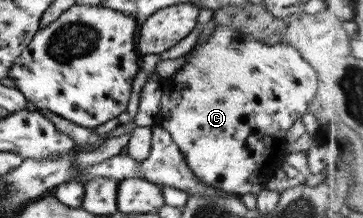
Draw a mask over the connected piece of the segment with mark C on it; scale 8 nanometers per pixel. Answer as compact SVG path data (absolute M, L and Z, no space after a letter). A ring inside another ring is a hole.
M215 25L209 37L197 43L186 56L183 65L177 69L170 77L171 88L168 92L163 92L160 96L159 112L157 113L156 122L159 126L163 127L167 134L171 135L171 141L175 143L177 149L181 153L187 167L191 169L191 173L211 187L221 189L225 193L242 195L242 194L257 194L261 190L265 189L265 184L275 174L275 170L280 168L281 158L285 156L286 152L286 142L285 134L291 126L294 120L300 118L310 106L314 105L314 94L316 93L316 72L308 64L303 57L299 56L299 53L288 45L287 43L278 42L273 45L268 45L263 43L263 41L257 41L251 37L239 33L235 27L229 27L227 25Z

